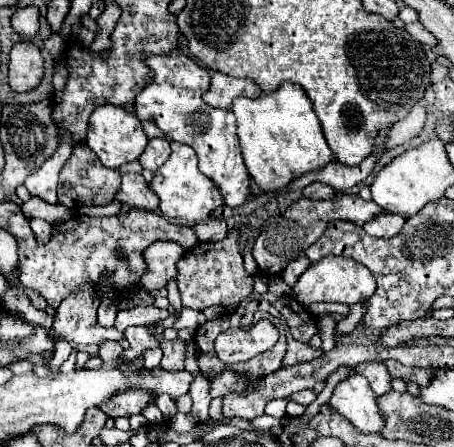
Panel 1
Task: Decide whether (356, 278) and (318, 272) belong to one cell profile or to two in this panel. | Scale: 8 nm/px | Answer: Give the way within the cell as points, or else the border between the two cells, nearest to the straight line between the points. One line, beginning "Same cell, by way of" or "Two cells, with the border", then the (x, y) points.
Same cell, by way of (337, 273)

